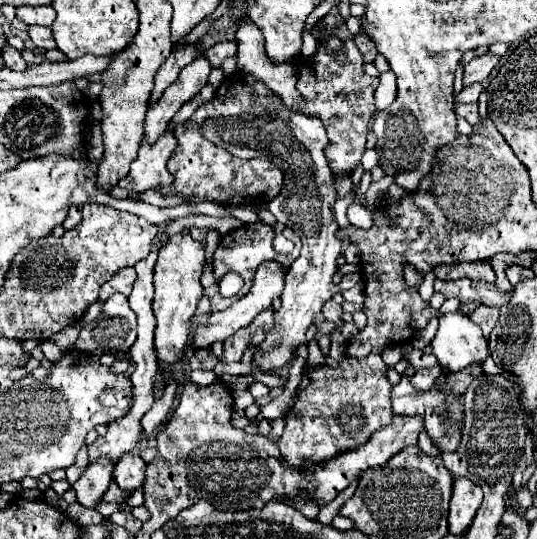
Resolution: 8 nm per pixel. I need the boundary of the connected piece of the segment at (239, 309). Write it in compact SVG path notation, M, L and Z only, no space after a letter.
M266 262L262 266L258 266L258 272L254 276L254 286L250 288L250 292L234 302L230 308L222 310L222 312L214 312L206 324L200 324L196 326L194 330L194 336L192 336L192 346L194 350L202 350L202 348L210 348L214 342L224 342L228 336L232 336L234 332L238 332L240 328L248 326L262 310L270 308L272 306L272 300L278 298L282 294L282 284L284 284L284 272L282 272L282 264L278 262Z

